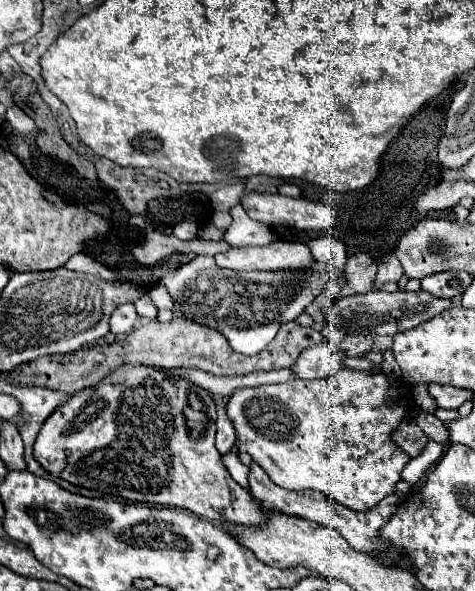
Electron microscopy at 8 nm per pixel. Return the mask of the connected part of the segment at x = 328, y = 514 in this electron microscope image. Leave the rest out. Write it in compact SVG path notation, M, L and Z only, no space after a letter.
M250 463L250 473L248 473L248 483L250 483L250 491L258 501L268 501L268 505L272 505L272 509L284 513L284 515L296 515L302 519L310 519L316 521L320 525L326 525L330 529L336 529L356 551L362 553L382 553L388 543L378 535L382 531L382 525L388 523L390 515L398 509L400 499L396 495L388 495L384 497L384 501L380 501L380 505L376 505L374 509L370 509L368 513L356 513L350 511L334 501L328 501L328 497L324 497L324 493L316 493L316 491L286 491L282 487L276 487L270 477L264 473L264 469L258 463Z

